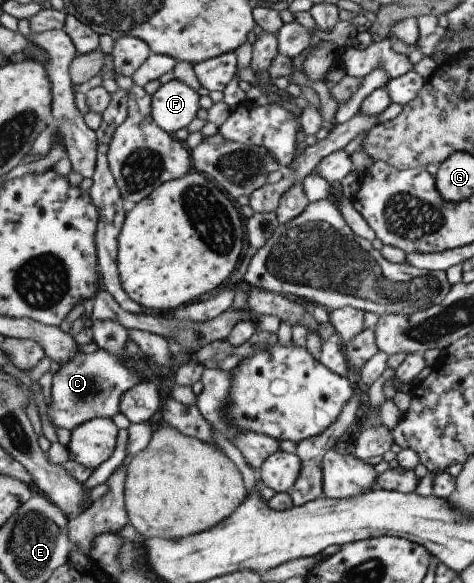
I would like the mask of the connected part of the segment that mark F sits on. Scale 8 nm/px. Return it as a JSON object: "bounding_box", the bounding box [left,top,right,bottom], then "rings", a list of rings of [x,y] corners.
{"bounding_box":[152,78,200,134],"rings":[[[178,78],[166,82],[154,95],[152,115],[171,134],[188,127],[200,111],[200,95]]]}

